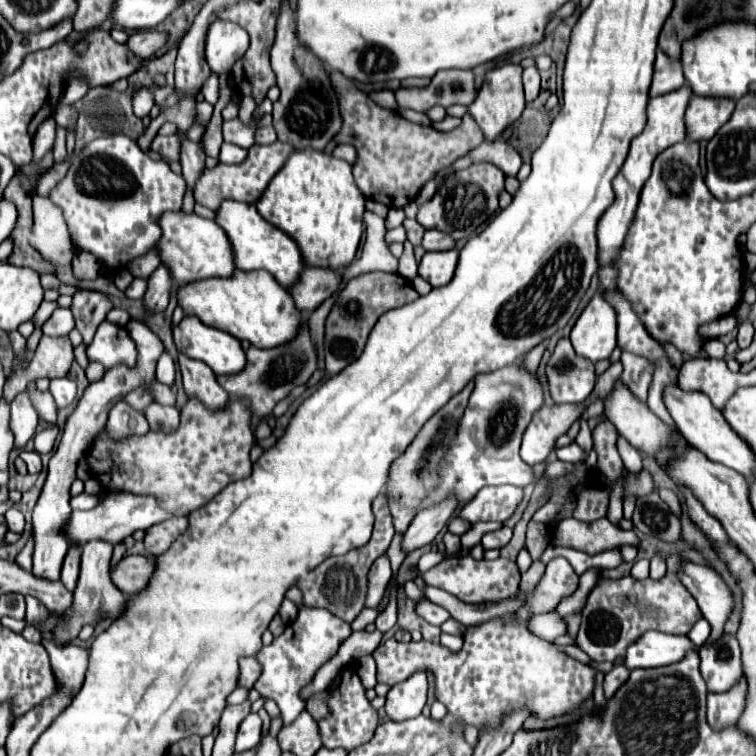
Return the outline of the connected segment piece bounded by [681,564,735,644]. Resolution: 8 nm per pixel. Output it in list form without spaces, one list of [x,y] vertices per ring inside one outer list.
[[[687,564],[681,568],[681,582],[689,588],[693,598],[697,600],[703,618],[713,626],[707,644],[717,642],[735,606],[731,588],[715,570],[697,564]]]

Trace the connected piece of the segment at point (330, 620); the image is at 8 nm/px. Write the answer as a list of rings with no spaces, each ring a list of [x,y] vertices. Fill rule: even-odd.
[[[301,608],[297,620],[291,622],[285,628],[285,632],[279,638],[275,638],[269,646],[261,648],[257,660],[261,660],[263,674],[255,682],[255,690],[265,698],[277,702],[281,710],[283,726],[293,724],[295,718],[305,710],[305,700],[301,698],[301,690],[307,684],[311,684],[315,672],[337,654],[339,646],[351,636],[351,632],[353,632],[351,624],[333,616],[329,610]]]

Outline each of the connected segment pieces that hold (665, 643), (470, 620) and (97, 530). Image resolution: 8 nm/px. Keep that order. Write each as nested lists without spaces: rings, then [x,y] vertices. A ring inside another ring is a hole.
[[[647,632],[637,644],[631,644],[627,650],[625,666],[633,668],[657,668],[669,666],[685,658],[687,652],[699,652],[687,636],[673,636],[663,632]]]
[[[425,586],[425,596],[443,606],[451,618],[455,618],[457,622],[461,622],[463,626],[475,626],[475,624],[483,624],[495,616],[501,616],[501,614],[507,614],[507,612],[513,612],[517,606],[521,606],[523,602],[523,596],[521,598],[511,598],[511,600],[503,600],[503,602],[487,602],[487,604],[465,604],[461,602],[459,598],[455,598],[453,594],[445,592],[445,590],[439,590],[439,588],[431,588],[431,586]]]
[[[109,492],[105,496],[105,500],[99,506],[95,506],[93,510],[71,512],[67,524],[63,526],[63,534],[71,546],[83,546],[91,540],[103,540],[109,544],[117,544],[117,542],[125,540],[127,536],[131,536],[135,530],[145,530],[151,524],[157,524],[167,518],[171,518],[169,512],[161,510],[157,500],[151,500],[149,496],[133,496],[127,492]]]

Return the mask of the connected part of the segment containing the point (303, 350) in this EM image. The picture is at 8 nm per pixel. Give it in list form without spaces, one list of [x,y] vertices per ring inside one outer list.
[[[303,314],[301,328],[299,328],[297,336],[281,346],[249,348],[247,350],[247,366],[243,372],[231,374],[231,376],[217,376],[219,384],[229,392],[229,396],[247,398],[251,402],[251,412],[255,418],[269,416],[273,406],[279,400],[283,400],[295,386],[305,384],[313,376],[313,372],[319,368],[319,354],[317,354],[313,338],[311,338],[307,320],[309,320],[309,314]]]

